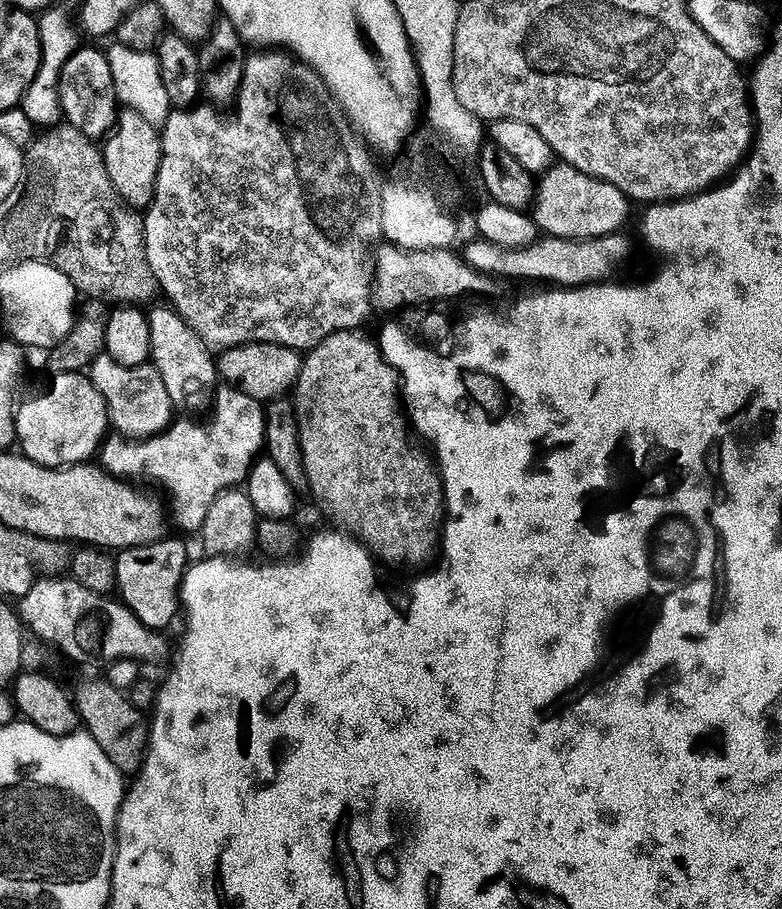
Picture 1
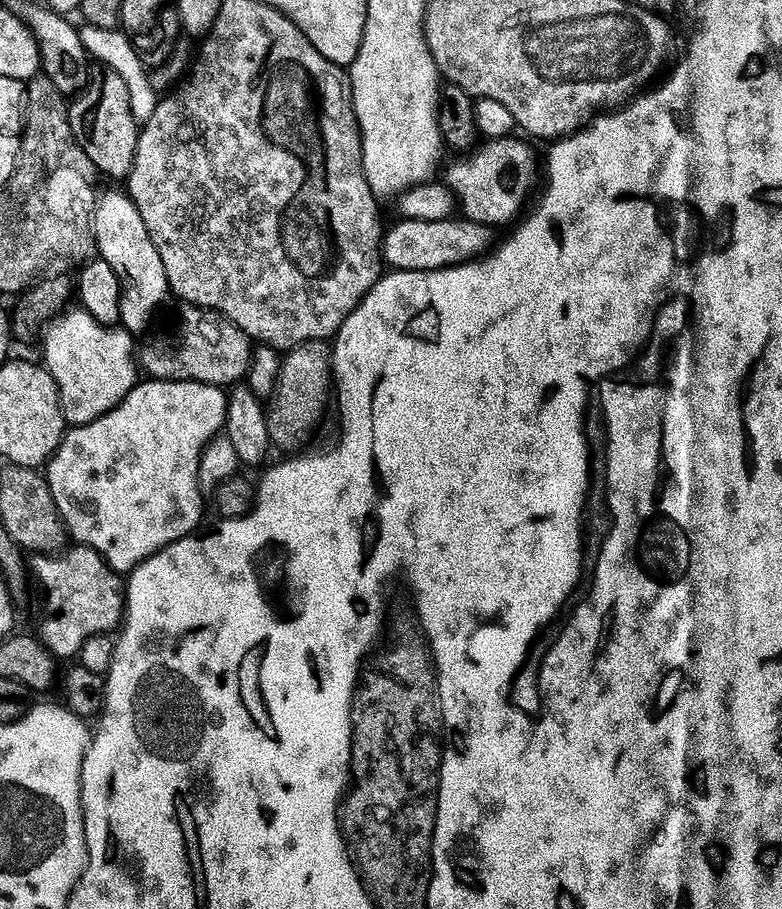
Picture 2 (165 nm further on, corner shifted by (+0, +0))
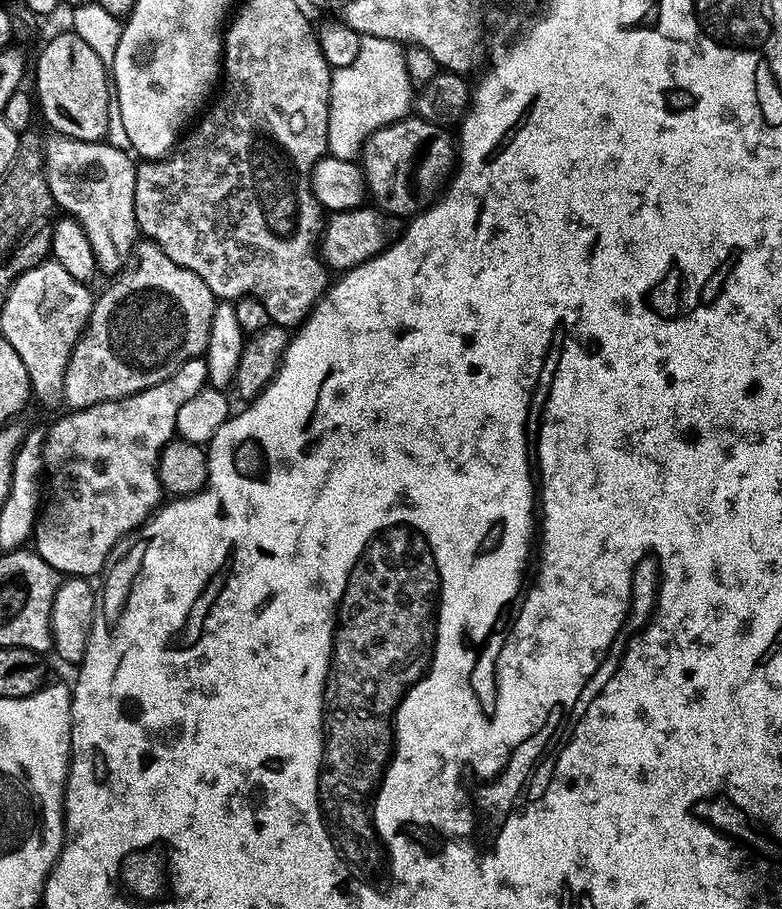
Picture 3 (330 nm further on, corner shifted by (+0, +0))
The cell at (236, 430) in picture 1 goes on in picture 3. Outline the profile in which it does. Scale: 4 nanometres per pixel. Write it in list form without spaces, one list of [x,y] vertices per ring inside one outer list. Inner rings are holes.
[[[201,358],[181,366],[166,382],[158,382],[138,394],[110,404],[99,404],[100,416],[94,407],[82,408],[58,419],[45,435],[43,446],[50,490],[38,512],[34,529],[34,551],[54,570],[65,577],[96,578],[105,571],[112,547],[127,532],[135,533],[162,504],[162,489],[157,472],[161,453],[177,435],[176,419],[182,406],[208,384],[208,362]]]

